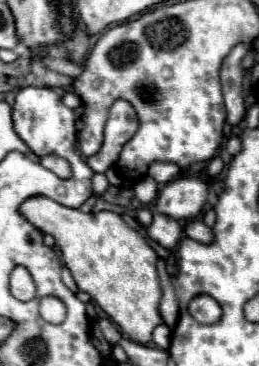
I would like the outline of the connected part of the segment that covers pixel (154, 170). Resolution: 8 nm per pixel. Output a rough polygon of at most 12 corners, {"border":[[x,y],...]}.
{"border":[[152,163],[148,175],[158,183],[172,181],[182,167],[176,163]]}

